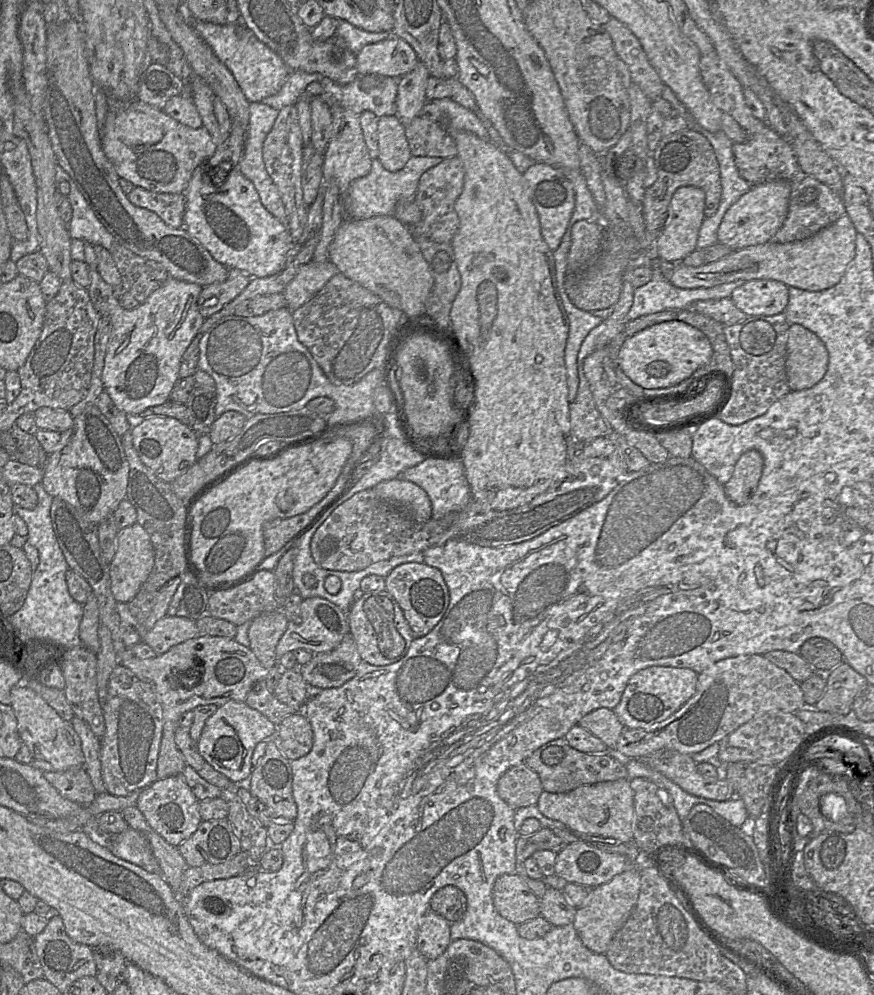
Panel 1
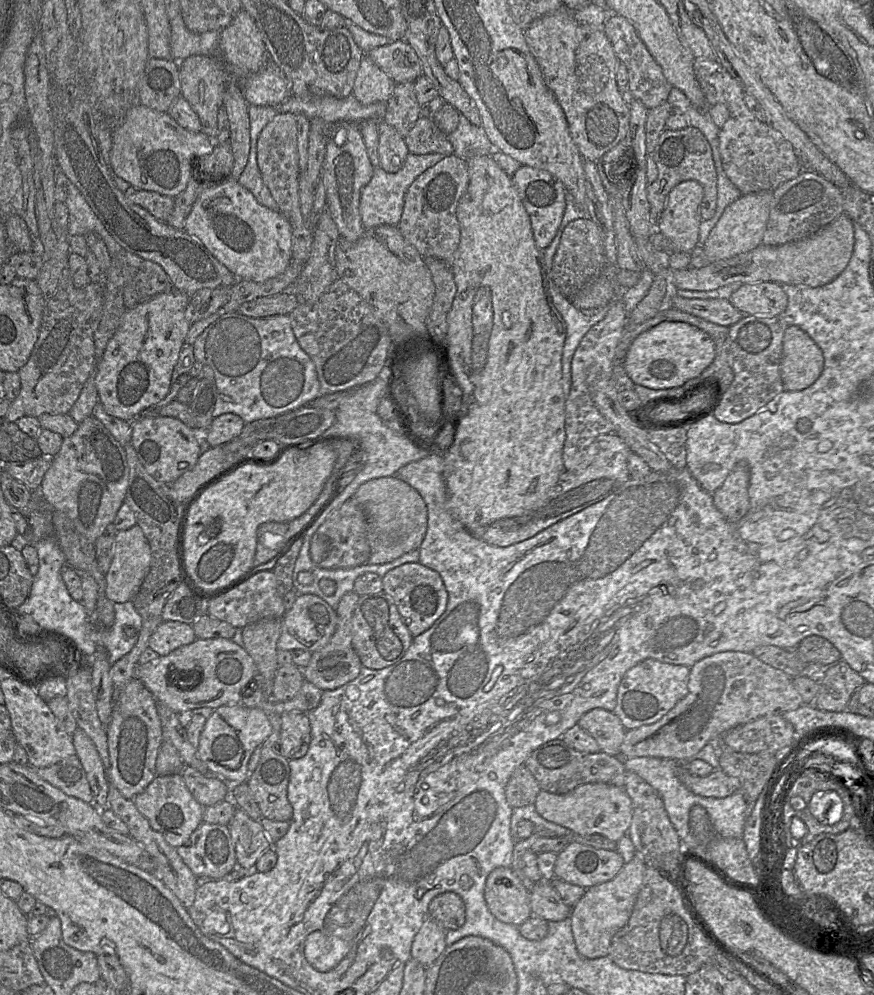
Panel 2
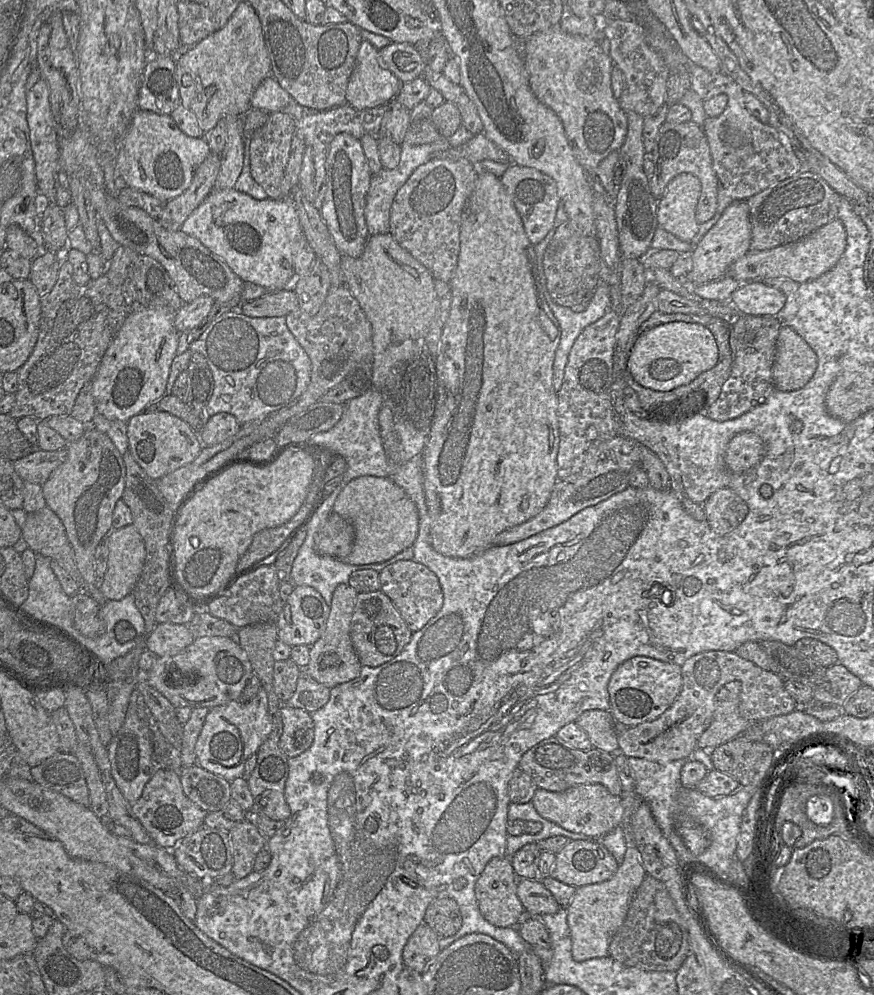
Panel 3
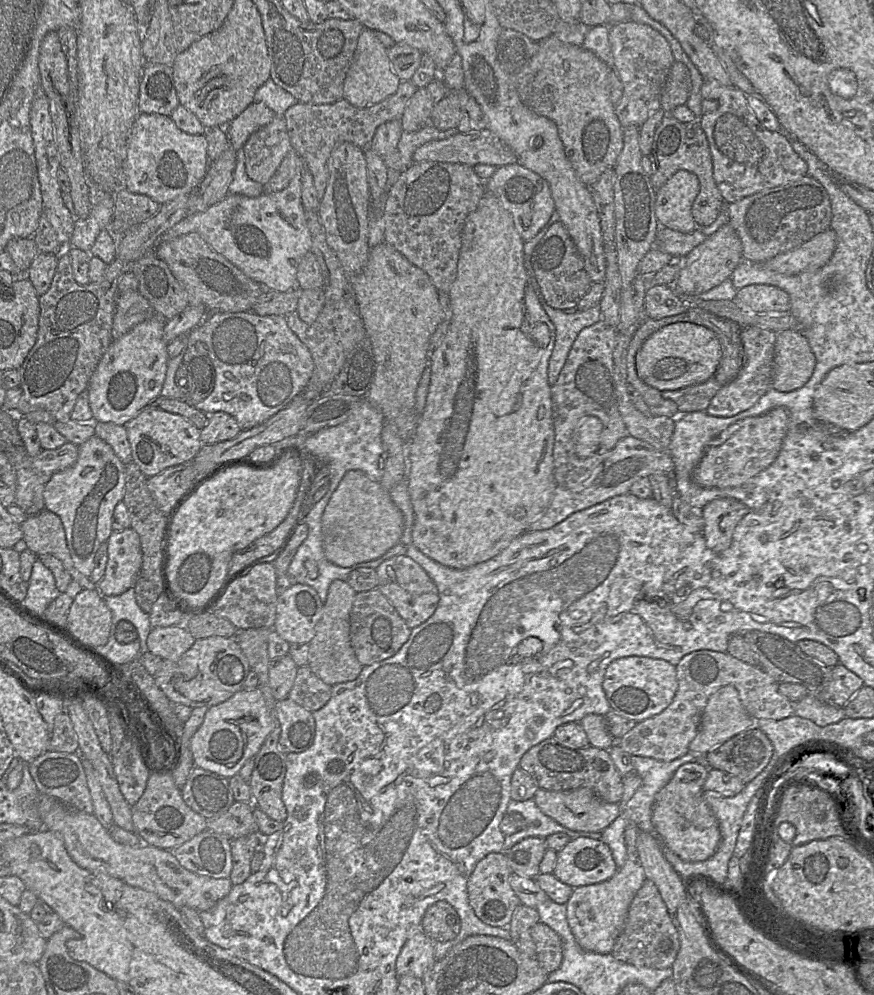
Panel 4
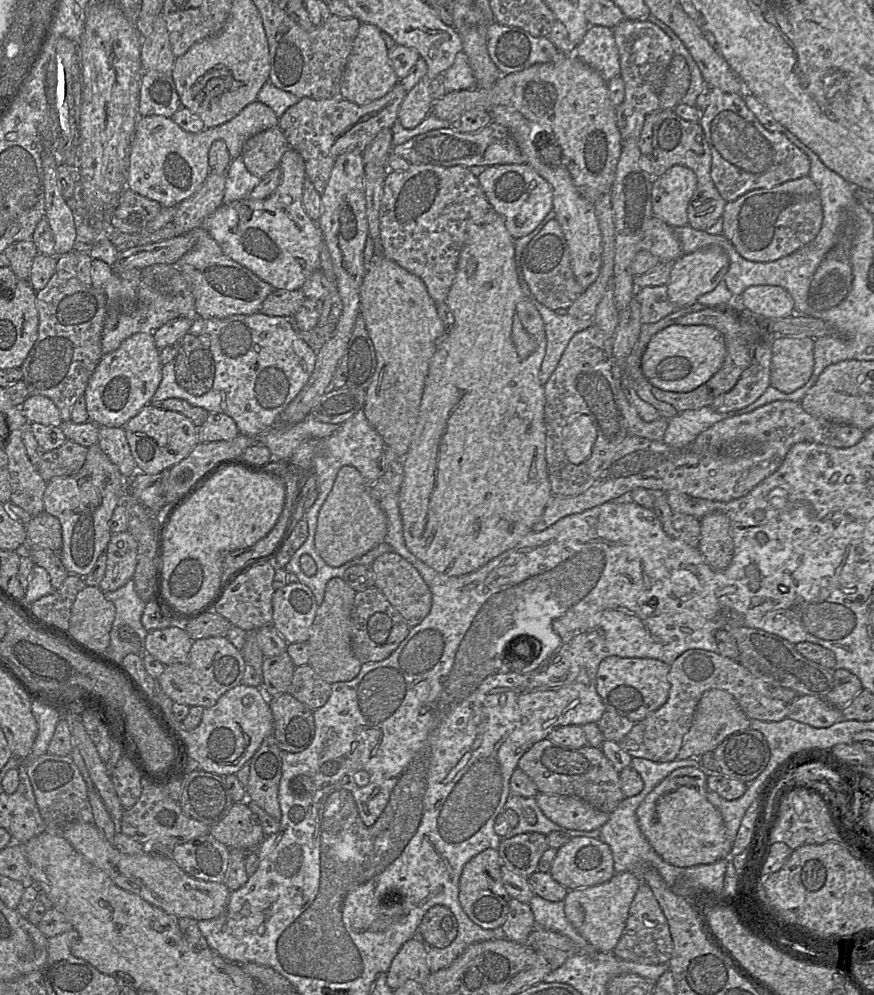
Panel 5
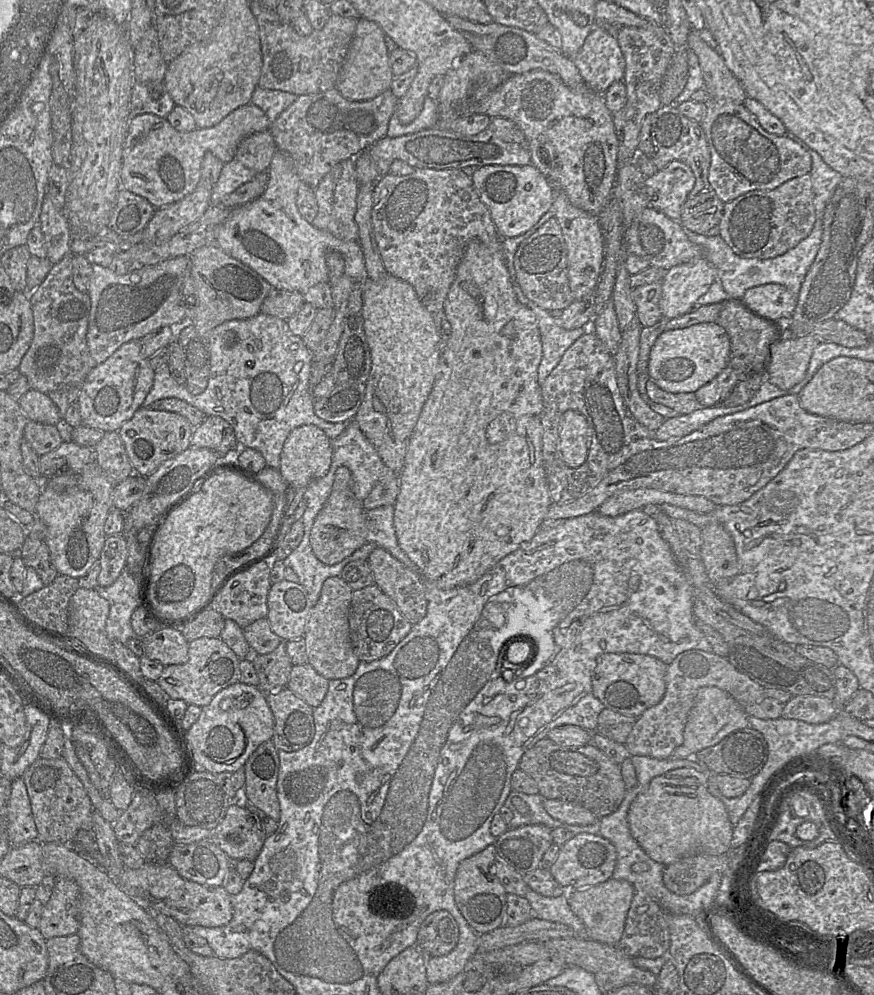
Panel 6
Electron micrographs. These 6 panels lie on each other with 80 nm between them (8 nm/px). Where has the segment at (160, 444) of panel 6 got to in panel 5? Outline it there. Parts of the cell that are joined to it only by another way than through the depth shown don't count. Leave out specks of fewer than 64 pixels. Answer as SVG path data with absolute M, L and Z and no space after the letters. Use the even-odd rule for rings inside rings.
M149 403L123 426L137 472L159 474L186 458L199 443L198 427L184 414Z

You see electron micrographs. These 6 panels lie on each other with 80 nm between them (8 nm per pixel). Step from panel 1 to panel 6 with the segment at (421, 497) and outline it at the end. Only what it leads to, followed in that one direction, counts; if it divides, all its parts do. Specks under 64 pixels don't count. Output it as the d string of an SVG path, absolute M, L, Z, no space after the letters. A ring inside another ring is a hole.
M345 466L336 470L332 490L318 512L310 532L314 555L326 565L335 565L363 546L366 541L365 509L351 490L351 471Z

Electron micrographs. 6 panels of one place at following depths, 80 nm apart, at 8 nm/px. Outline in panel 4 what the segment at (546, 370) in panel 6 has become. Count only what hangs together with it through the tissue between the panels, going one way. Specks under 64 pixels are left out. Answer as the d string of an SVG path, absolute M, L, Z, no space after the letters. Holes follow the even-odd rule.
M542 296L540 302L556 329L555 344L548 364L548 382L553 386L566 362L569 351L582 329L601 320L599 304L585 311L567 314L549 306Z

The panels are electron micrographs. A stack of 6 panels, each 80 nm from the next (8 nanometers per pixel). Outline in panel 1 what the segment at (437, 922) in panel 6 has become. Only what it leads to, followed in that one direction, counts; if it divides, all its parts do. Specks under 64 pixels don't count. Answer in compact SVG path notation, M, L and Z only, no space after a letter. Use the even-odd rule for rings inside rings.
M445 886L434 893L430 900L430 910L455 923L465 914L467 899L462 890L455 886Z

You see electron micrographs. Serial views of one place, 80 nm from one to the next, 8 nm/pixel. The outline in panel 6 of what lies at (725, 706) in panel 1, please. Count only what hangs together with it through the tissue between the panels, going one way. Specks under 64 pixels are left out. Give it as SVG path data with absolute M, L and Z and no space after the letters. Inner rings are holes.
M699 649L684 651L668 665L665 675L666 691L661 701L645 710L630 732L624 745L631 756L670 758L683 743L683 732L697 691L705 686L715 686L726 691L749 716L760 719L777 719L782 715L783 704L764 693L764 688L739 672L726 657Z

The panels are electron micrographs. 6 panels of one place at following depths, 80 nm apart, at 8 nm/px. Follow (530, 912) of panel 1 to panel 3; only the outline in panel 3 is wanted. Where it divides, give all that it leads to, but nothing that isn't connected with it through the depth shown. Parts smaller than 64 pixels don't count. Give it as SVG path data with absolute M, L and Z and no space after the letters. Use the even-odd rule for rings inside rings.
M493 857L475 884L475 896L481 915L498 927L518 927L525 909L517 895L518 876L510 858Z

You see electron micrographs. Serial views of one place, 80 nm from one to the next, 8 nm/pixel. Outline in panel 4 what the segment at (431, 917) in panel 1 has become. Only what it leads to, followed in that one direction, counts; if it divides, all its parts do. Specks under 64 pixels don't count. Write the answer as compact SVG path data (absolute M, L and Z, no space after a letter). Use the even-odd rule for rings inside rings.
M420 929L403 945L395 969L398 977L423 978L435 962L434 942Z

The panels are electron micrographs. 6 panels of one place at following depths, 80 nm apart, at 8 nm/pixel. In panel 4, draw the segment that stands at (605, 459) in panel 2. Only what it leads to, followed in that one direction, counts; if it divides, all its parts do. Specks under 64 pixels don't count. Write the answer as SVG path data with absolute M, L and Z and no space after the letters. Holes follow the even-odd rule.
M632 436L620 439L614 448L602 455L603 462L596 467L596 476L593 482L582 491L572 491L557 485L547 510L528 526L527 531L552 528L575 512L592 507L612 497L626 494L639 478L656 474L667 476L674 474L674 462L669 452L658 450L651 444Z

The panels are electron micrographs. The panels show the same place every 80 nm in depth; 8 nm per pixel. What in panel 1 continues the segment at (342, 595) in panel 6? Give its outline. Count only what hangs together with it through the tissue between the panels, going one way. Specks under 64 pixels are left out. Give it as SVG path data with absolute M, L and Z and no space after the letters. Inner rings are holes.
M350 633L346 634L341 643L332 651L314 654L313 658L298 670L311 690L338 688L353 678L361 663L355 641Z

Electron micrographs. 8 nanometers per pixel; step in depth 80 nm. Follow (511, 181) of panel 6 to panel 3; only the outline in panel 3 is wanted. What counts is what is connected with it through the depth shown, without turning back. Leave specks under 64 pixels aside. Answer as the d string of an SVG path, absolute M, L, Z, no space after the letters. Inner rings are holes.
M514 163L510 164L500 180L522 219L530 243L533 246L538 244L552 229L560 203L555 181L535 168Z

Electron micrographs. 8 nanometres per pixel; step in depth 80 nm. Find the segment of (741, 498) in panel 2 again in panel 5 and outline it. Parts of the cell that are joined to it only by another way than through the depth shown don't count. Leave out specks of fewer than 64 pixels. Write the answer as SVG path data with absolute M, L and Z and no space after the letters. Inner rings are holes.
M712 512L700 519L700 522L698 549L713 570L722 571L730 565L734 554L730 520L724 513Z

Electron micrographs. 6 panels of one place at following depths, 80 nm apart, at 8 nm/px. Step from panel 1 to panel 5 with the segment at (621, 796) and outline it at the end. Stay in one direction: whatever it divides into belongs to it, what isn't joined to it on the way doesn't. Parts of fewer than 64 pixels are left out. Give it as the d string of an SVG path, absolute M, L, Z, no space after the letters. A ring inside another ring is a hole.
M537 793L537 805L554 823L572 830L590 831L600 829L610 813L602 812L584 800L564 795Z

